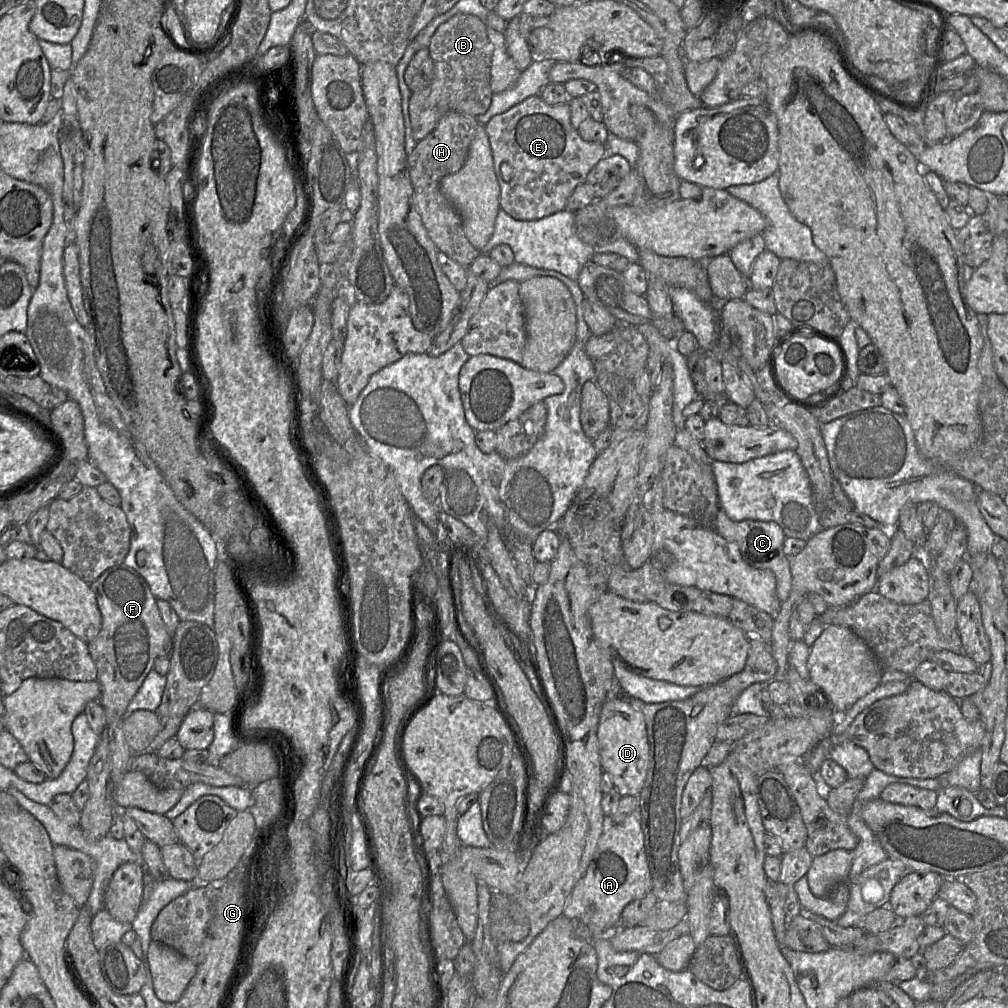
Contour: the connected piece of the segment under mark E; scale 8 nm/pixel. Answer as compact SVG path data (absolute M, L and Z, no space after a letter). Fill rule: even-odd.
M539 95L530 96L506 112L493 116L485 124L485 130L500 186L500 208L516 220L538 220L564 210L575 188L586 182L588 173L607 154L607 145L583 140L572 126L569 102L551 106ZM503 162L513 167L514 176L510 181L505 181L501 176L500 166Z

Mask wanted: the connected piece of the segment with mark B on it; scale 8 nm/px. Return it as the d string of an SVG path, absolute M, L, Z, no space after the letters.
M462 13L454 15L437 28L428 50L434 63L434 79L428 87L411 92L408 107L412 134L417 142L430 134L440 118L450 111L473 117L485 113L493 95L490 87L493 45L486 24L479 17Z

